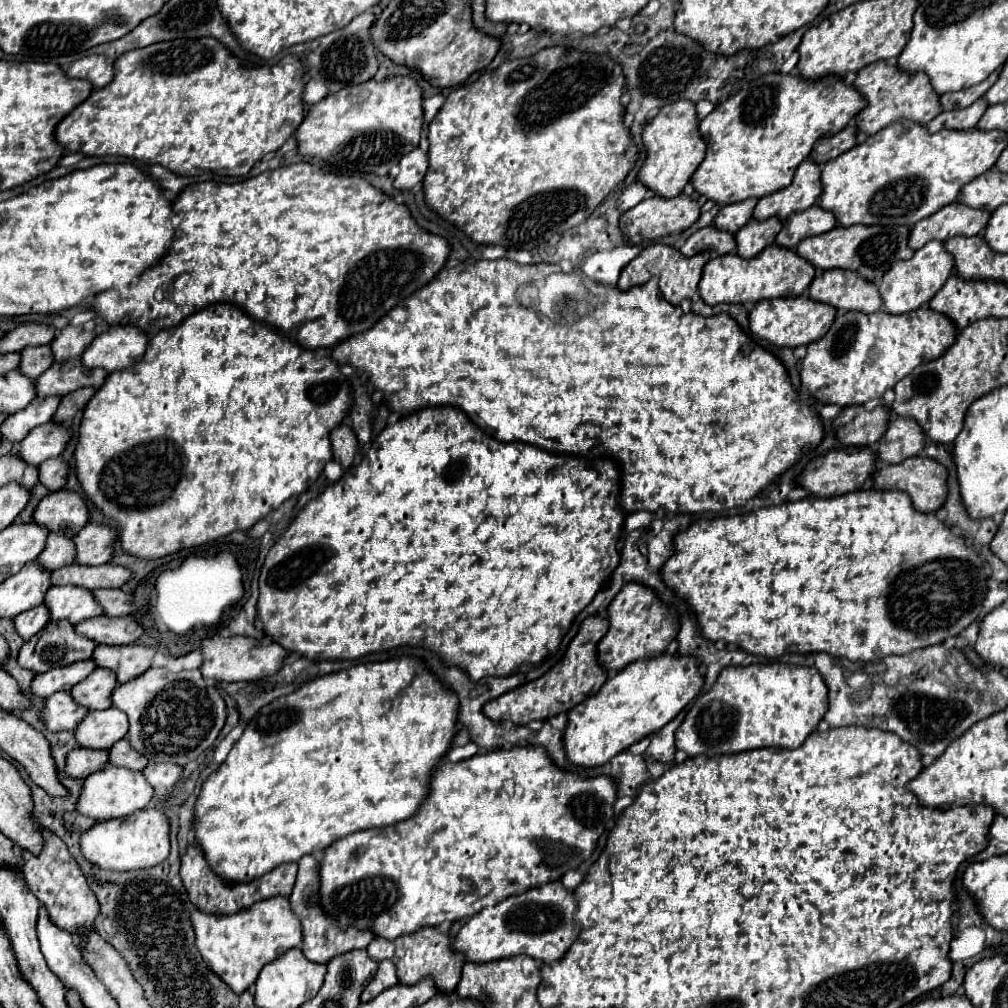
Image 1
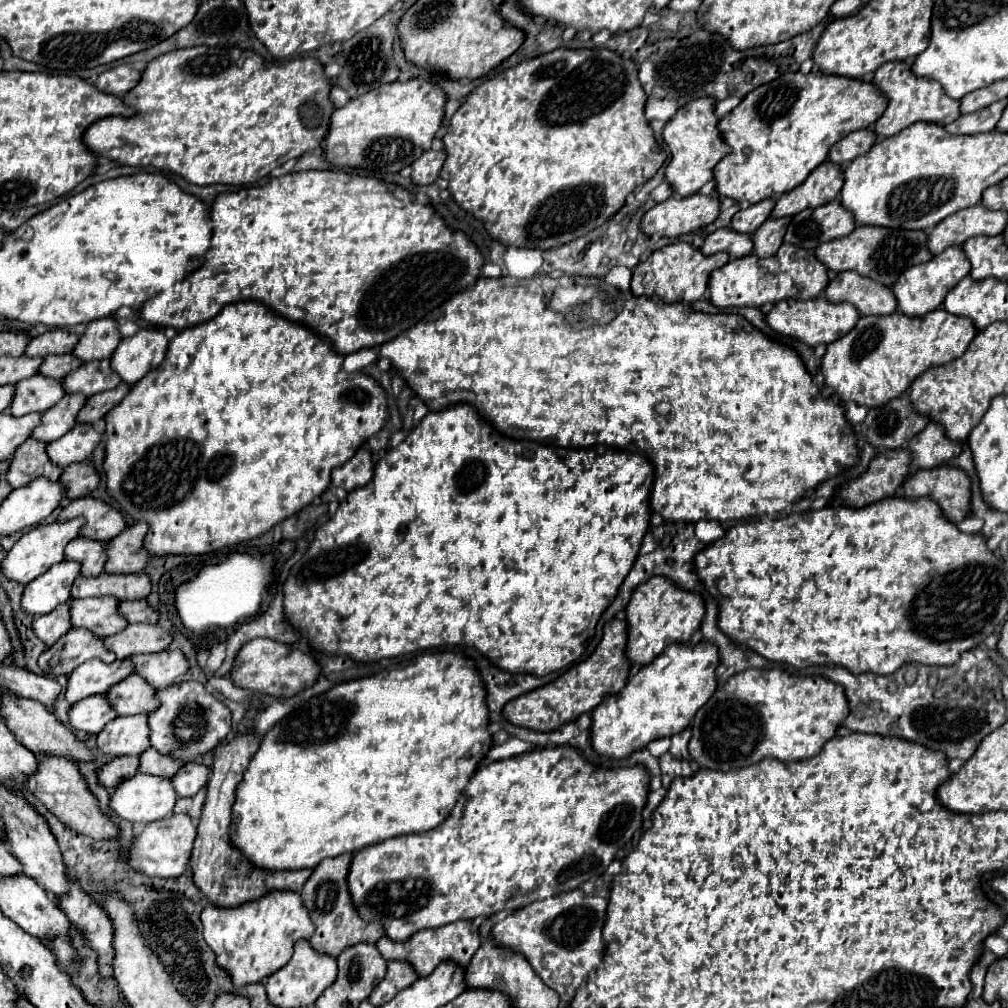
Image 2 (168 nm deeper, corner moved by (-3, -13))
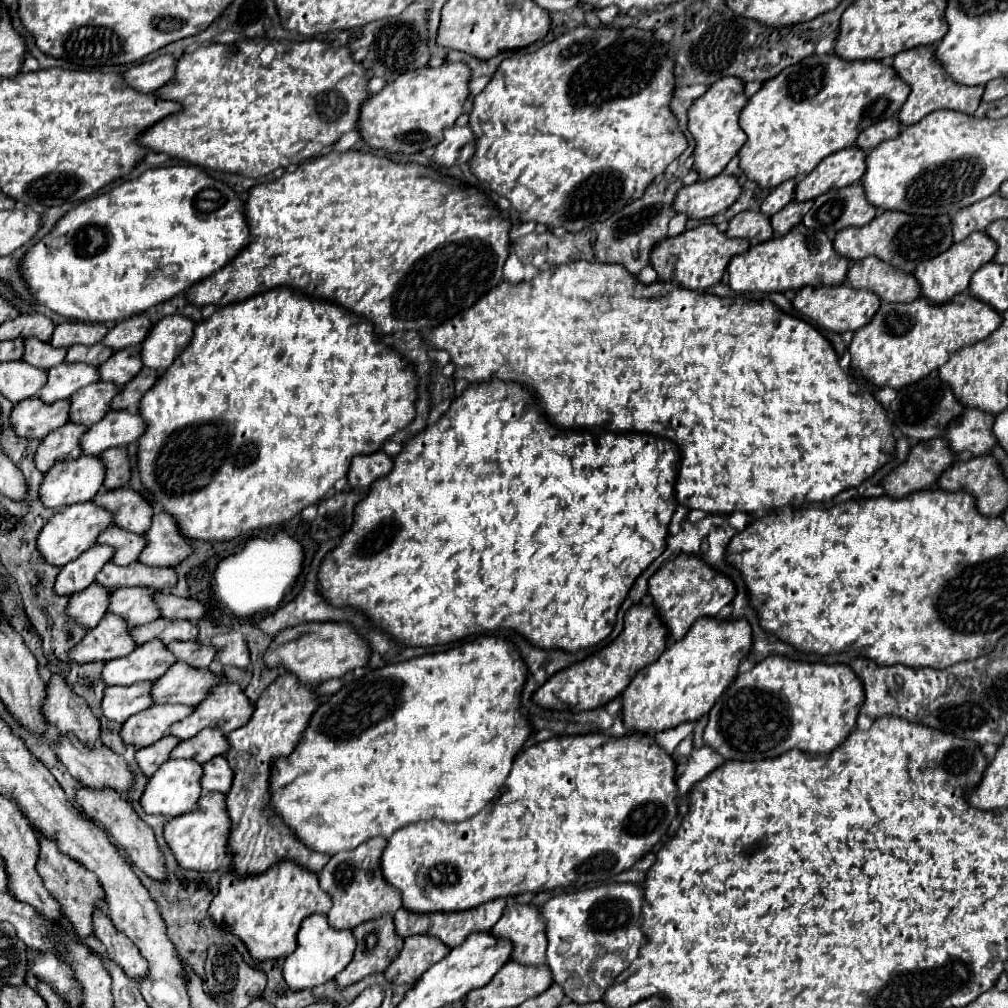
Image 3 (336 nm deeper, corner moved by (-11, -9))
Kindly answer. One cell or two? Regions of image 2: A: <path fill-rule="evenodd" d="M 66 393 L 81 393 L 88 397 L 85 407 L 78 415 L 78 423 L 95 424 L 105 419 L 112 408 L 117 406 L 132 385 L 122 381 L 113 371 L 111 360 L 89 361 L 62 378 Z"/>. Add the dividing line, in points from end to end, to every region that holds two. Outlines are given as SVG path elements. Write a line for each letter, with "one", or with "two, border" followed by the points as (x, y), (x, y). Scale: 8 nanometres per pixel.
A: two, border (121, 380), (115, 387), (88, 397)

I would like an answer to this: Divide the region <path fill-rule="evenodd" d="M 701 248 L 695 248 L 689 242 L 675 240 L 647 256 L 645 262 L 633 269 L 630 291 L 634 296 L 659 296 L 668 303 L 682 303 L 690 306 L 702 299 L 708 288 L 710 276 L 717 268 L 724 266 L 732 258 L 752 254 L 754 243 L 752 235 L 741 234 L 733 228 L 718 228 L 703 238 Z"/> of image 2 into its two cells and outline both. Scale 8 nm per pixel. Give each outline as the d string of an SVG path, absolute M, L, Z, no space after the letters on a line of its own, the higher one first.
M730 227L718 228L712 234L704 237L703 240L700 250L706 256L727 252L732 259L742 258L742 256L753 253L752 235L741 234Z
M675 240L672 244L653 251L645 262L635 266L630 291L634 296L659 296L668 303L690 306L692 302L704 297L712 272L724 266L729 260L730 255L727 252L706 256L693 244Z

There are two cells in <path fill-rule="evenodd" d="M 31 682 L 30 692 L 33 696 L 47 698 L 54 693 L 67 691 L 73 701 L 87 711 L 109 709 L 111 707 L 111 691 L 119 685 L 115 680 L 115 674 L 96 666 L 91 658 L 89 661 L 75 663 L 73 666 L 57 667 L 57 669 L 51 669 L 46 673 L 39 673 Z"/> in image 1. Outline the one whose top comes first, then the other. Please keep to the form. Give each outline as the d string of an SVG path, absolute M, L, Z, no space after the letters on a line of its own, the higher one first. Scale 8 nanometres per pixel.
M94 661L78 662L69 667L57 667L46 673L39 673L30 683L30 692L33 696L50 697L54 693L67 691L75 683L81 683L82 679L96 667Z
M96 666L81 683L70 688L73 701L87 711L109 709L111 691L119 684L110 670Z

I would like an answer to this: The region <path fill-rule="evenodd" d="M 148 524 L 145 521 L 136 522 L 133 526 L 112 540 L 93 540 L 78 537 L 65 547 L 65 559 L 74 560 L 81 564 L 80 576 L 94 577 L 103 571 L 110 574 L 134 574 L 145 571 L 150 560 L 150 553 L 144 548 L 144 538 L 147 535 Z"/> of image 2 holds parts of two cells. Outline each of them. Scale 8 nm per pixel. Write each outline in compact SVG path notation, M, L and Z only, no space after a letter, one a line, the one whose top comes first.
M136 522L112 540L108 540L108 559L104 572L110 574L144 572L151 557L144 548L147 531L147 522Z
M78 537L65 547L65 559L81 564L80 576L94 577L102 574L108 559L106 540Z

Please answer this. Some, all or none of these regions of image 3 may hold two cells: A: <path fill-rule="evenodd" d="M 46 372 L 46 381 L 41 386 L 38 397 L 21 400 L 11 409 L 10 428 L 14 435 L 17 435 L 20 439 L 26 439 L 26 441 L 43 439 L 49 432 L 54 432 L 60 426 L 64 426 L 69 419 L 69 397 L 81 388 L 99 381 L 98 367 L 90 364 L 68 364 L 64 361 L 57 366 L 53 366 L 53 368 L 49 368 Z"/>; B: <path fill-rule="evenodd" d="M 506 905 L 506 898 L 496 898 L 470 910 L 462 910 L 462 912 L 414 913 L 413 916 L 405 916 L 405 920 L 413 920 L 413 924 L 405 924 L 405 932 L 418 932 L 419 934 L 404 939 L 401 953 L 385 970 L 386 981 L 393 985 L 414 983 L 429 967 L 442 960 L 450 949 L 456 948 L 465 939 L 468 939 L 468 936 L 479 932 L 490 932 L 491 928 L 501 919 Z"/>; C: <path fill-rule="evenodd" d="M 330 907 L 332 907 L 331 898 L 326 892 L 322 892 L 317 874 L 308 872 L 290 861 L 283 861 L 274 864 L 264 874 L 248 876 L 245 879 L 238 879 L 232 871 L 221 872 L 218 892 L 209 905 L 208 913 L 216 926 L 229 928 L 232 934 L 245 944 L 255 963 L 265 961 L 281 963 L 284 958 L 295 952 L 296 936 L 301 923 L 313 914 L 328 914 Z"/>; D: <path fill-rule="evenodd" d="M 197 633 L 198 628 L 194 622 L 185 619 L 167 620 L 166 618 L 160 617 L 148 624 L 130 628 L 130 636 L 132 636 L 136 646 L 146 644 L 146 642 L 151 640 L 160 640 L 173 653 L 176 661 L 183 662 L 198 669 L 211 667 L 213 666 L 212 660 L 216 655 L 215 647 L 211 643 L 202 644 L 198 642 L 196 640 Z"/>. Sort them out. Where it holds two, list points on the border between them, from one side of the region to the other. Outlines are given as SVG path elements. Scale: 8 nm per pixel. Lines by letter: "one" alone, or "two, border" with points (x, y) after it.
A: two, border (38, 396), (45, 403), (68, 399)
B: two, border (419, 934), (427, 933), (437, 937), (450, 948)
C: one
D: two, border (196, 640), (173, 640), (166, 645)

